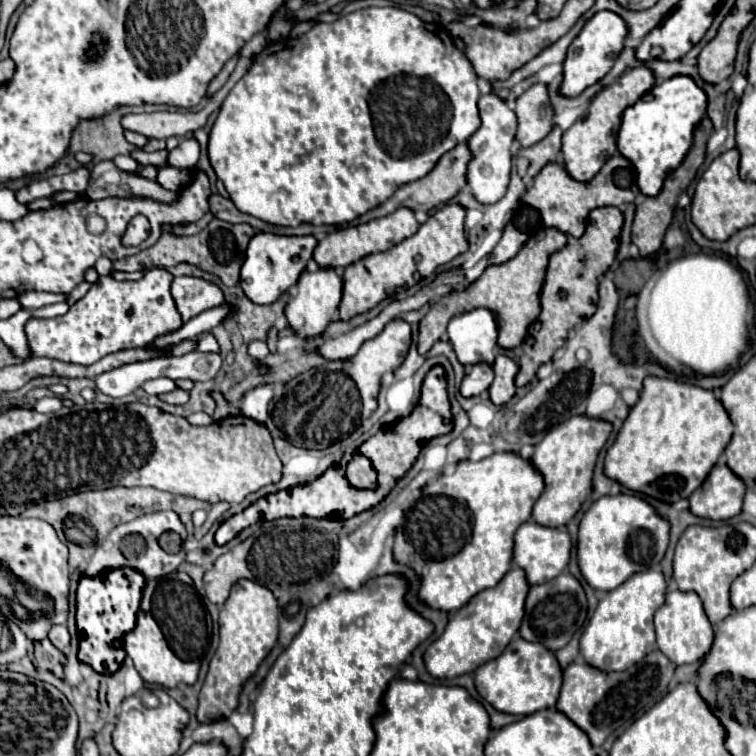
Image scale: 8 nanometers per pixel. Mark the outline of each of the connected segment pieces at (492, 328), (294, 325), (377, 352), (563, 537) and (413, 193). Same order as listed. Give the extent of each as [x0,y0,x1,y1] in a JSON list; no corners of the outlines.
[[448,307,498,365],[284,269,342,339],[342,319,410,419],[514,519,572,585],[348,143,470,225]]

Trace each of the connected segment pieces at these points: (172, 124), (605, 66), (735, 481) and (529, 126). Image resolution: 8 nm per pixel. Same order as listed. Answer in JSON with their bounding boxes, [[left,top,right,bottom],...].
[[122,109,210,139],[560,11,628,97],[690,463,746,521],[514,83,552,147]]

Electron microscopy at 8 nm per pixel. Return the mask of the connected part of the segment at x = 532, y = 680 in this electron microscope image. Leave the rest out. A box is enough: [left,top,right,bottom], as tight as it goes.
[474,637,562,715]

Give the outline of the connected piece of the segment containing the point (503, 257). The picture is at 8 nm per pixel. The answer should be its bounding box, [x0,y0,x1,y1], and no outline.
[474,223,528,273]

